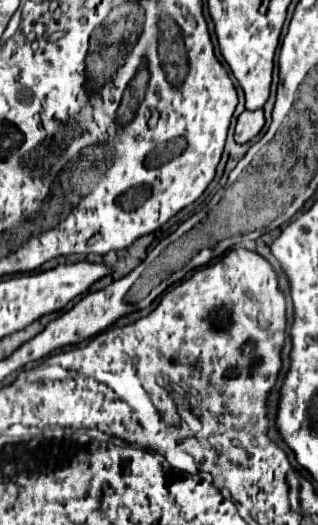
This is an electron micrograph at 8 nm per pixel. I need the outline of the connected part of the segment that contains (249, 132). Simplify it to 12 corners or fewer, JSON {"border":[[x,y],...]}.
{"border":[[262,109],[244,111],[234,131],[236,143],[248,143],[264,127]]}

